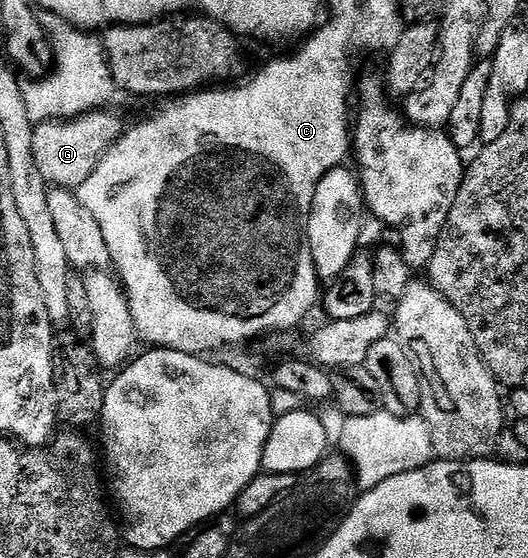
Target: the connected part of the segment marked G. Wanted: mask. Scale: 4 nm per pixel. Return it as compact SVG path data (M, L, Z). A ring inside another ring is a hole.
M91 111L71 116L69 119L55 119L35 124L32 135L32 155L36 158L36 167L40 167L40 175L46 181L47 186L77 191L81 185L88 183L100 159L124 131L121 119L110 112L114 111Z

